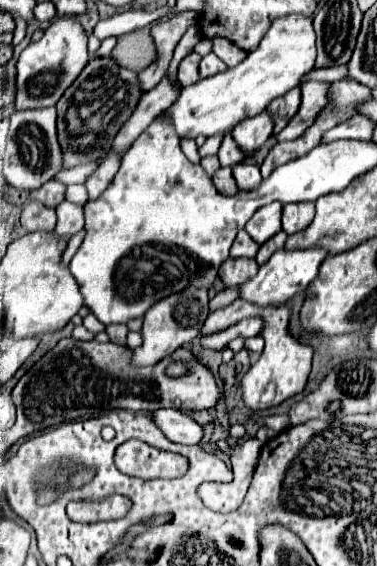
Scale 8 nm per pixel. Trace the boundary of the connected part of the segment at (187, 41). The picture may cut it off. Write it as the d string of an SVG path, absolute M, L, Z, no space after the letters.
M196 24L190 26L186 33L181 38L180 42L176 46L173 54L169 70L167 75L171 78L172 82L175 82L177 86L181 86L177 80L177 69L180 61L194 49L196 45Z

